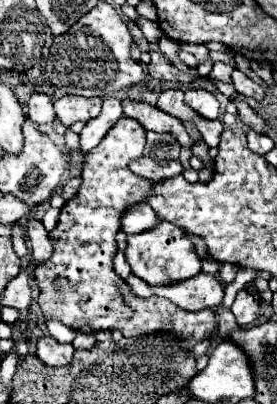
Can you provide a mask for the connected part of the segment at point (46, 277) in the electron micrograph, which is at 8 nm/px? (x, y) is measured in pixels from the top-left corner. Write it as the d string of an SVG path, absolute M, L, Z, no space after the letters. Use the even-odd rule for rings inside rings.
M121 116L101 144L87 154L79 192L61 208L59 222L49 234L53 256L49 262L35 268L35 278L41 286L37 302L45 318L57 318L77 332L91 334L99 330L119 330L129 338L151 332L171 332L181 340L183 348L193 348L197 342L211 338L217 326L213 310L187 312L159 296L139 298L113 270L113 256L117 252L115 234L119 232L121 216L129 206L143 202L155 186L129 170L129 162L143 156L143 146L145 128L137 120ZM57 276L67 278L69 284L55 286L53 278Z

